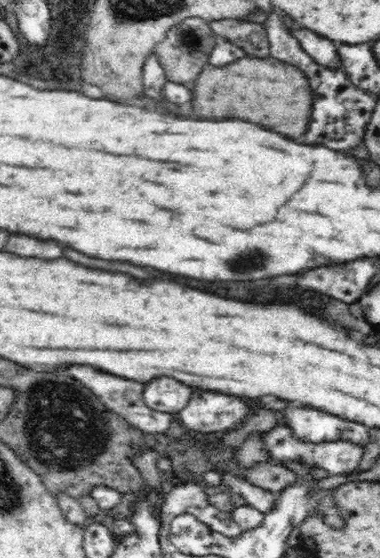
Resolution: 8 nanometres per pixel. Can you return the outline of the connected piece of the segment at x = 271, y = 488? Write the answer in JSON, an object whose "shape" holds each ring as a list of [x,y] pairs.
{"shape":[[[260,462],[249,467],[246,479],[263,490],[276,493],[296,481],[296,475],[283,465],[275,462]]]}

